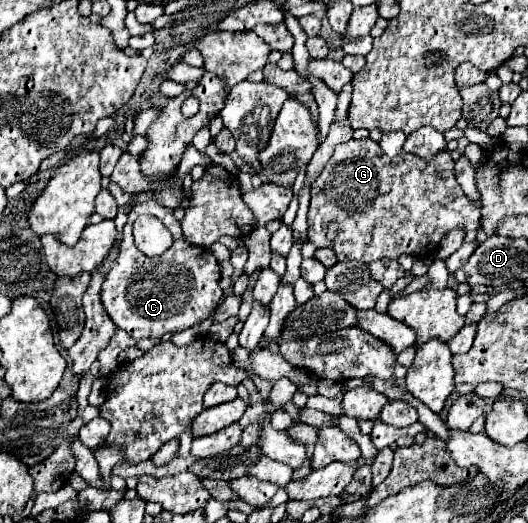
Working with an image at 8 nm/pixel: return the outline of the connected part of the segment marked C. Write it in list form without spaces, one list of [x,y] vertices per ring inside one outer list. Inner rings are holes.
[[[147,202],[131,208],[129,212],[129,220],[123,226],[119,256],[101,286],[101,304],[117,328],[123,328],[133,340],[161,338],[165,332],[181,332],[191,328],[211,314],[223,296],[219,278],[219,264],[211,250],[185,244],[181,238],[181,224],[173,218],[173,210],[157,202]],[[139,214],[153,214],[173,234],[173,246],[161,256],[149,258],[137,250],[131,226]]]

